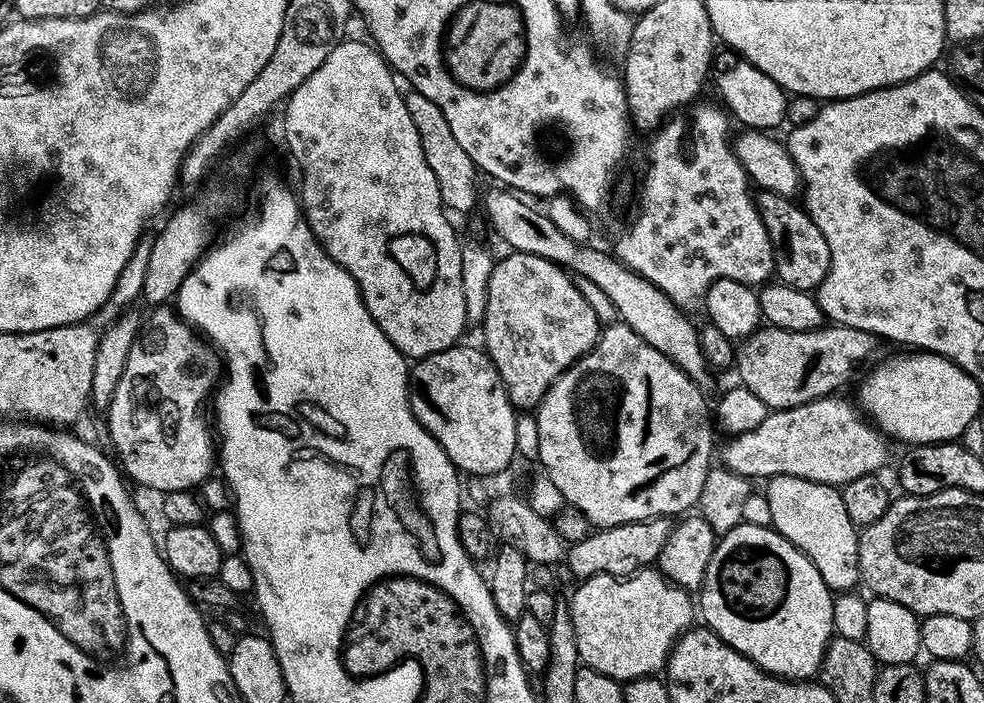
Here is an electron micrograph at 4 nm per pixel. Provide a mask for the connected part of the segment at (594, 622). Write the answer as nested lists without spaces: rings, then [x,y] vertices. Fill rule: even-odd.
[[[649,566],[639,568],[637,572],[632,572],[629,576],[611,576],[610,574],[598,574],[597,576],[589,576],[576,588],[576,593],[571,593],[571,610],[574,624],[574,633],[578,642],[578,654],[580,655],[580,664],[585,668],[593,668],[602,674],[606,674],[611,680],[627,682],[629,680],[637,680],[643,676],[655,676],[665,671],[668,655],[672,653],[672,647],[679,640],[680,636],[693,627],[692,612],[694,616],[694,600],[692,600],[685,589],[673,584],[671,580],[666,579],[659,570]]]

